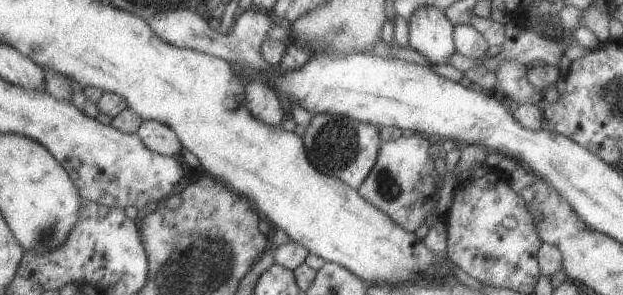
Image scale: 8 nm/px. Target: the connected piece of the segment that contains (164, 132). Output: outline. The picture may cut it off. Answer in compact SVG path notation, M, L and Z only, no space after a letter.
M145 120L138 131L144 144L164 156L178 155L183 144L172 127L157 120Z

